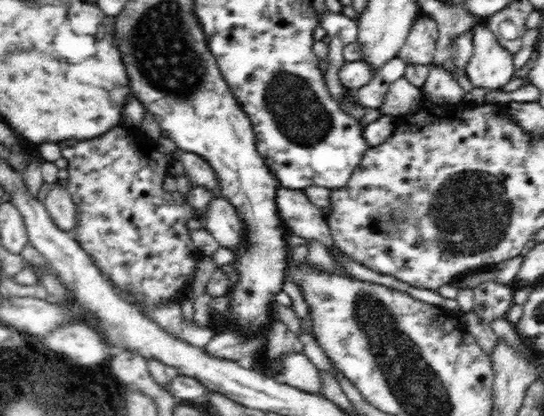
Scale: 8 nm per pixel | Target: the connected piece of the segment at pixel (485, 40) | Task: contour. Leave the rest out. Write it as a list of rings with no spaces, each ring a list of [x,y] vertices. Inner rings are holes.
[[[484,19],[473,30],[473,55],[465,66],[463,75],[469,78],[474,88],[489,92],[503,90],[503,86],[514,77],[514,54],[507,51],[495,39]]]

